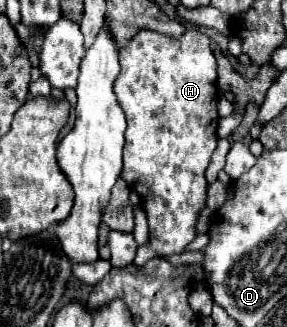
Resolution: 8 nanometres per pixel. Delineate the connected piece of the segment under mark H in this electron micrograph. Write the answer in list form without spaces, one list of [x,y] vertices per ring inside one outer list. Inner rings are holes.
[[[146,29],[138,31],[138,35],[134,35],[134,39],[130,39],[130,43],[120,51],[120,73],[114,81],[114,93],[128,121],[124,169],[120,177],[140,195],[150,227],[150,245],[138,247],[132,261],[136,267],[142,267],[156,255],[182,253],[184,247],[196,237],[194,227],[198,221],[198,211],[204,207],[208,189],[204,171],[218,141],[216,57],[212,53],[210,37],[200,29],[188,29],[180,39]]]

